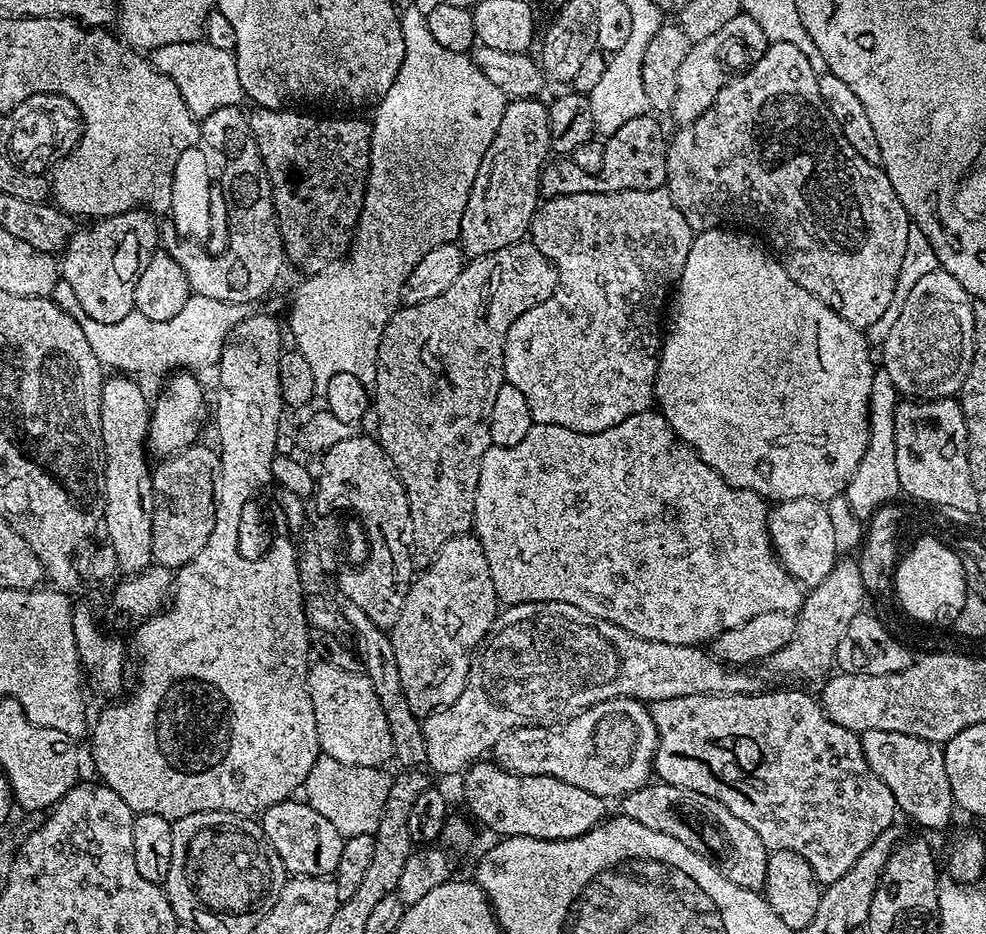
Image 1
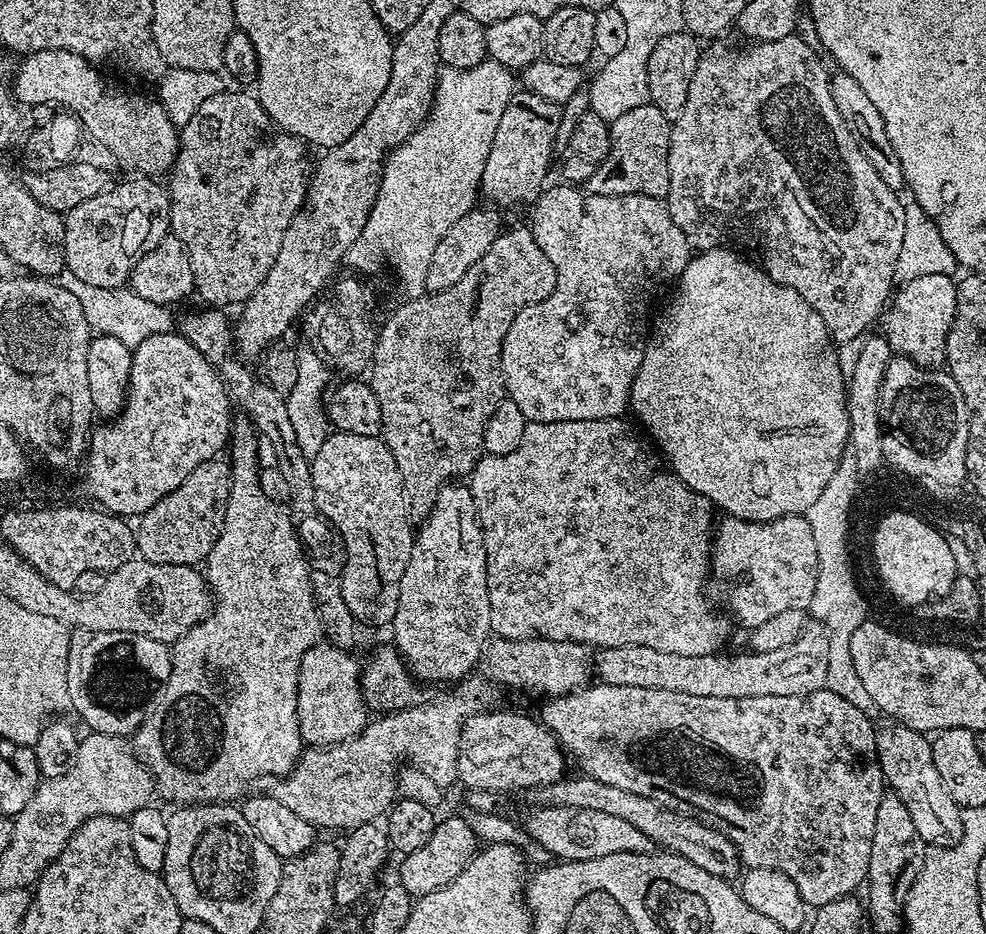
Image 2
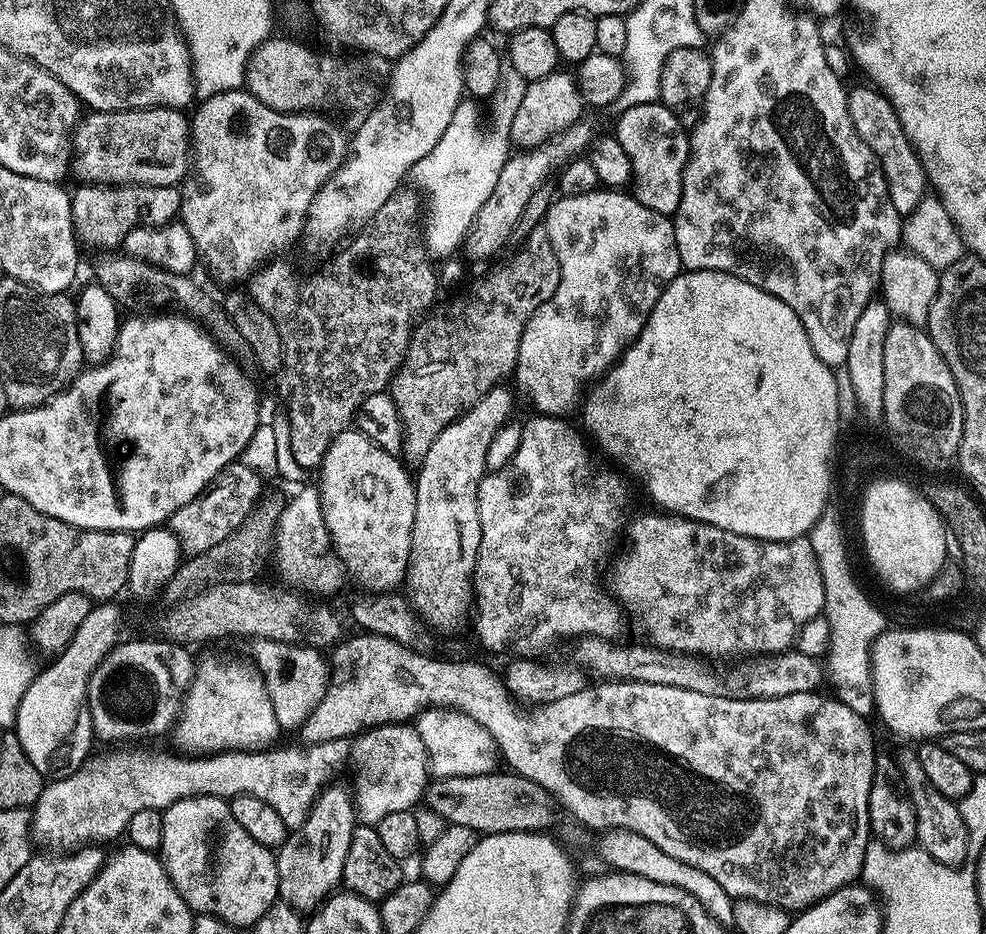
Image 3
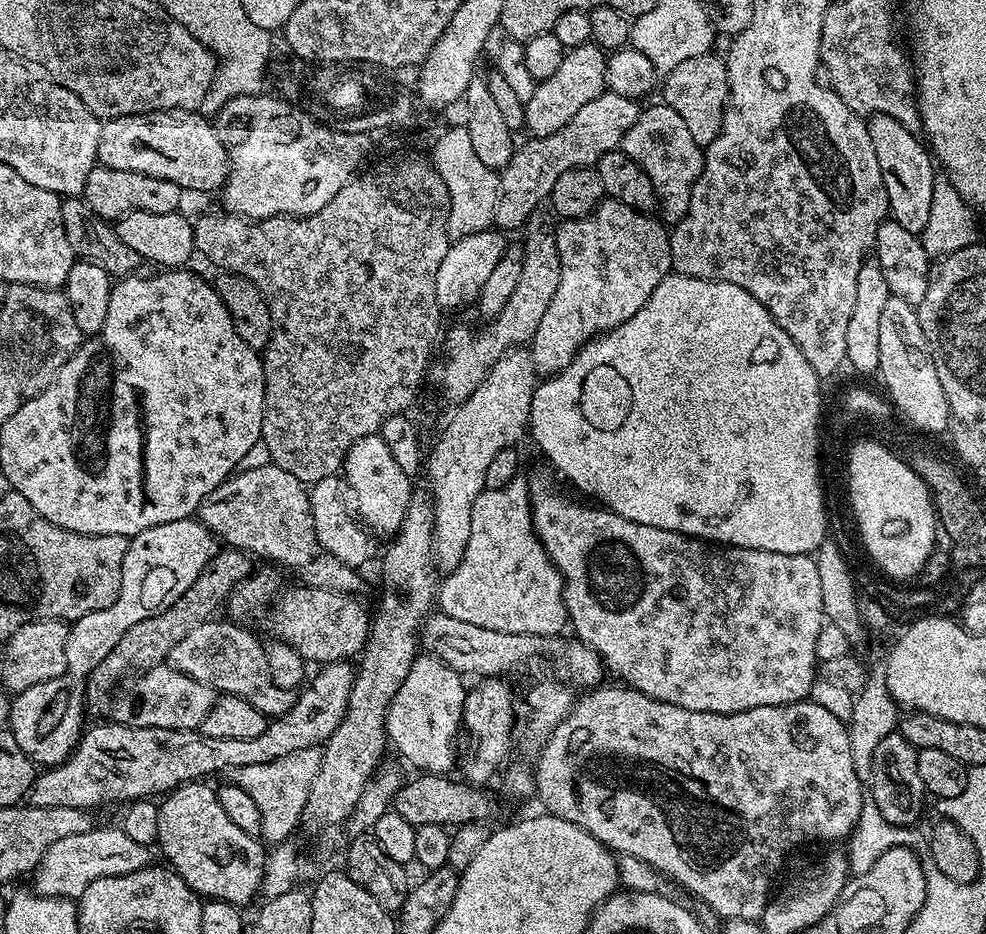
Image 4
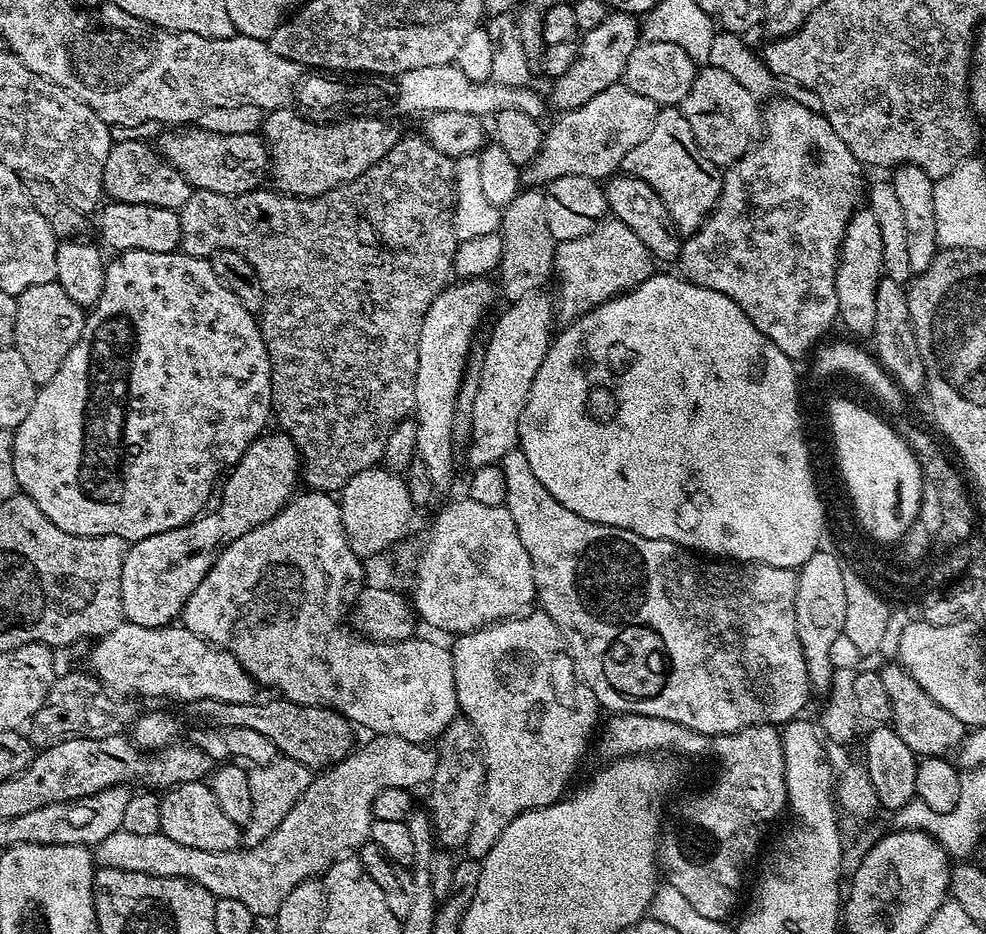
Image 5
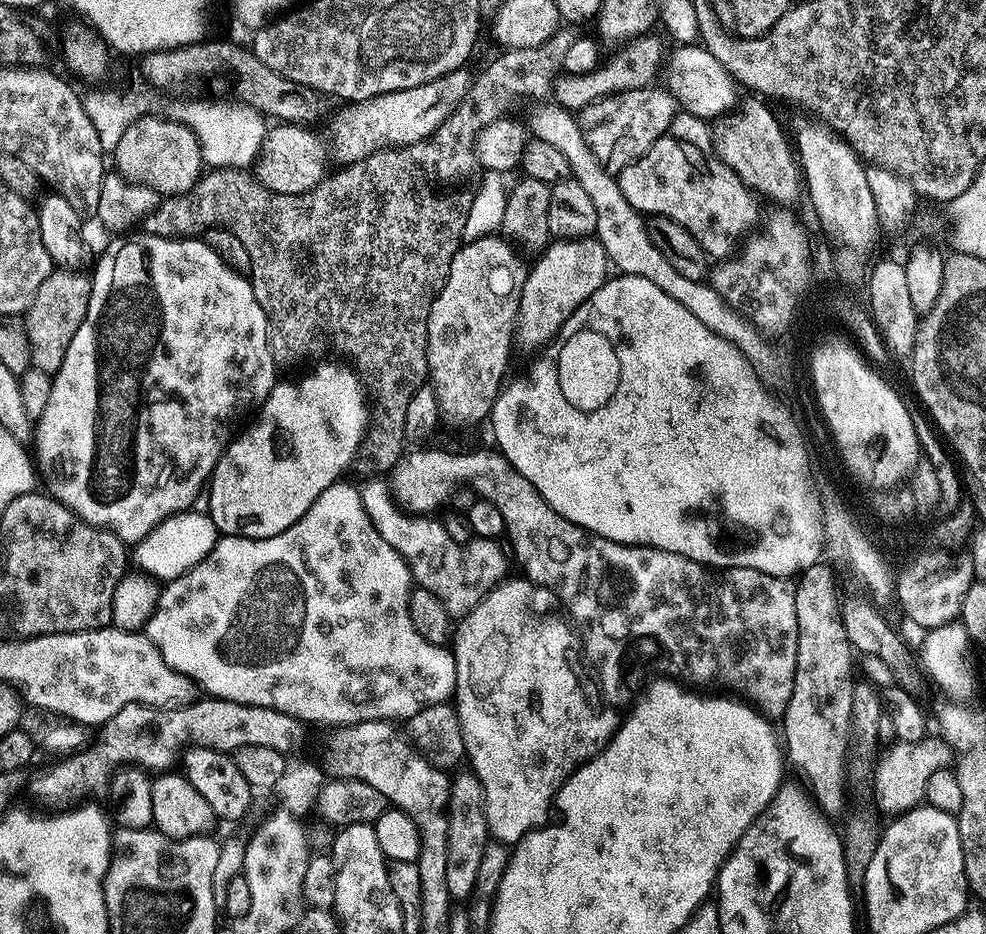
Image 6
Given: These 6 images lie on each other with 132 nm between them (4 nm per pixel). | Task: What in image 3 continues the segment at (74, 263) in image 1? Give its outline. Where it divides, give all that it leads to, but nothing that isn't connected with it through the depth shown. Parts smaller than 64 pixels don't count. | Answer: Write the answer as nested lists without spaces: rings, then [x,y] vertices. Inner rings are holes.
[[[80,186],[77,187],[77,192],[71,193],[72,198],[72,224],[76,227],[76,239],[85,249],[88,248],[116,248],[120,243],[127,241],[132,233],[141,227],[140,220],[145,220],[149,229],[161,228],[163,224],[173,223],[180,215],[180,189],[176,186]]]

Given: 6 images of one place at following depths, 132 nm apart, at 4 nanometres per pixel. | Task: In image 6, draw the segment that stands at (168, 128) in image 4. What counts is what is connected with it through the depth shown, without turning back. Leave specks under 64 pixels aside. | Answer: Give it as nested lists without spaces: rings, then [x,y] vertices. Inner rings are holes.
[[[276,122],[265,131],[260,152],[257,153],[254,161],[256,183],[278,194],[300,194],[310,190],[318,181],[324,179],[326,152],[322,147],[321,139],[319,142],[307,128],[309,127],[299,124]],[[320,144],[322,149],[320,149]]]

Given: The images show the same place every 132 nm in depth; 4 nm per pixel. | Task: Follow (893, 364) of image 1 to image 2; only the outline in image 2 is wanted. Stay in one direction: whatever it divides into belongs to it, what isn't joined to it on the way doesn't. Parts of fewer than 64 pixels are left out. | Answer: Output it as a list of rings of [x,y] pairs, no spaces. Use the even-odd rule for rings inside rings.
[[[922,274],[910,282],[899,285],[890,300],[892,321],[886,335],[893,353],[906,356],[923,368],[932,368],[945,363],[948,335],[956,317],[957,281],[946,274]]]

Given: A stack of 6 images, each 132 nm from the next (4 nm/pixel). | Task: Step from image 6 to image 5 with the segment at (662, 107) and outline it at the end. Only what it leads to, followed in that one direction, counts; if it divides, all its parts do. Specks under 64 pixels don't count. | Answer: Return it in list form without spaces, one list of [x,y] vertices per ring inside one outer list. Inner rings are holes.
[[[618,83],[614,86],[606,86],[602,94],[595,98],[590,98],[586,106],[578,106],[574,110],[557,115],[557,120],[553,122],[544,133],[542,150],[526,166],[526,180],[532,186],[546,186],[554,178],[563,176],[585,176],[591,180],[607,181],[608,177],[615,176],[621,171],[620,163],[622,158],[626,158],[629,150],[634,150],[638,142],[646,139],[646,134],[654,130],[654,122],[658,105],[650,102],[650,98],[642,98],[642,94],[634,94],[624,83]]]

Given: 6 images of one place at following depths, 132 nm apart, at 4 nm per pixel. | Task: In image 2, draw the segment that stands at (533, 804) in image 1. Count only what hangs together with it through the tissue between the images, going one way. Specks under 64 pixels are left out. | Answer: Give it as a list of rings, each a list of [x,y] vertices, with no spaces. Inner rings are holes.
[[[543,806],[544,808],[536,808],[528,816],[528,821],[523,821],[522,827],[530,834],[530,838],[544,846],[550,852],[553,858],[565,860],[589,860],[590,858],[598,858],[599,856],[609,856],[615,852],[650,852],[653,851],[654,845],[650,838],[646,838],[646,834],[642,834],[642,830],[638,830],[638,826],[630,826],[630,822],[622,822],[622,818],[614,818],[614,814],[602,814],[602,810],[588,810],[586,808],[570,808],[567,806]]]

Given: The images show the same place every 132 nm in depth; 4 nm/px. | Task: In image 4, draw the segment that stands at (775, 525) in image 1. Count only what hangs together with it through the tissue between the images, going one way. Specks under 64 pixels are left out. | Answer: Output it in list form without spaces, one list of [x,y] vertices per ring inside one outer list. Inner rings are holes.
[[[548,476],[531,477],[528,494],[532,497],[532,528],[542,542],[546,554],[564,576],[564,601],[568,611],[568,624],[573,628],[575,639],[593,648],[604,661],[609,673],[617,672],[629,688],[637,688],[642,694],[655,700],[670,702],[686,710],[702,710],[714,714],[734,714],[742,710],[754,710],[758,706],[782,706],[809,699],[812,683],[818,680],[818,630],[826,623],[822,602],[822,583],[818,578],[818,566],[809,554],[778,554],[757,548],[717,546],[695,536],[683,536],[674,530],[658,530],[658,526],[642,526],[610,512],[603,506],[587,508],[575,504],[568,496],[556,492]]]

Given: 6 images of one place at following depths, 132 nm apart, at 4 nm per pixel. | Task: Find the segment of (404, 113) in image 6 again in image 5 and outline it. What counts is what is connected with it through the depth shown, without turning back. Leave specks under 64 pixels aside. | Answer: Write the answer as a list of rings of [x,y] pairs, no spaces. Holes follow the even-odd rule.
[[[291,107],[273,108],[262,120],[270,172],[274,180],[276,176],[275,187],[290,196],[320,196],[339,184],[358,178],[358,174],[370,170],[370,166],[381,160],[402,138],[395,123],[379,116],[340,118],[335,121],[337,124],[315,124],[312,121],[315,119],[292,111]]]

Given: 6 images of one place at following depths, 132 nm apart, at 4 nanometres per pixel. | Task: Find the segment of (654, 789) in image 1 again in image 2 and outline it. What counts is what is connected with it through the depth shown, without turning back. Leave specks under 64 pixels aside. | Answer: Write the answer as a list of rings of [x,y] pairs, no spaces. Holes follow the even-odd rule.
[[[577,774],[573,780],[565,778],[557,784],[548,785],[546,795],[548,795],[547,803],[552,806],[602,810],[602,814],[614,814],[614,818],[622,818],[622,822],[630,822],[630,826],[638,826],[638,830],[642,830],[642,834],[646,834],[646,838],[650,838],[653,845],[694,862],[694,866],[706,870],[706,874],[718,880],[732,882],[741,875],[740,851],[736,849],[727,834],[719,827],[716,829],[711,828],[708,824],[703,824],[703,822],[708,822],[695,815],[692,815],[693,817],[683,816],[682,813],[675,812],[674,809],[667,808],[664,804],[659,804],[651,795],[618,790],[618,786],[603,784],[594,777],[583,774]]]

